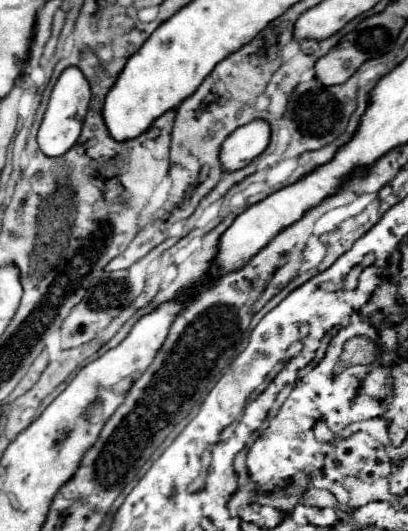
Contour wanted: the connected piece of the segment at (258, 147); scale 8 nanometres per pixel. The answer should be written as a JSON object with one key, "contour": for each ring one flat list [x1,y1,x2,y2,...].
{"contour":[[256,119,238,127,224,143,220,151,220,163,224,171,238,171,258,157,270,141,270,127,266,121]]}

